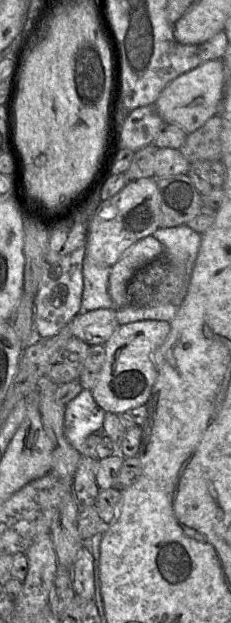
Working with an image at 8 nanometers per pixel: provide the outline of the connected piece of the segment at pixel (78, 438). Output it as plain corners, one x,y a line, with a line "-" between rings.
83,389
66,405
64,434
82,454
85,439
94,432
103,431
105,413
95,402
91,390

